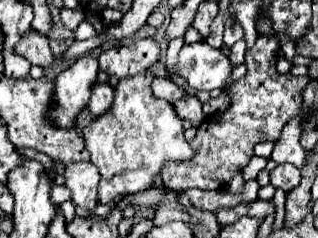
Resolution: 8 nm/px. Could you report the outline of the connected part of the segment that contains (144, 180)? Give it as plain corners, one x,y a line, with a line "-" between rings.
142,71
134,77
120,79
114,87
114,101
112,101
110,109
106,113
102,113
100,117
94,117
92,123
88,127
84,127
86,149
92,155
90,161
100,169
100,175
102,175
100,187
98,187
98,201
100,203
110,203
114,197
118,197
122,193
132,195
132,193
138,193
138,191
152,189
154,187
152,179
154,179
154,175
160,173
166,159
186,161
194,155
192,147
184,139
182,119
176,115
172,103
156,99
152,95
152,89
150,89
152,79
154,79
154,75
150,71

